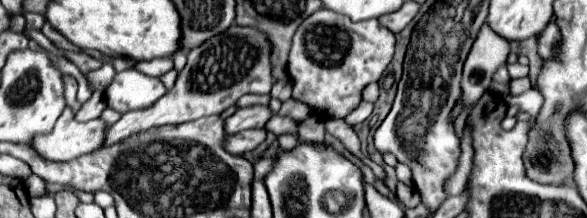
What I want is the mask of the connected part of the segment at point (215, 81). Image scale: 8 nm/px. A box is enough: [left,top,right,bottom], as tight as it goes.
[108,24,272,144]

